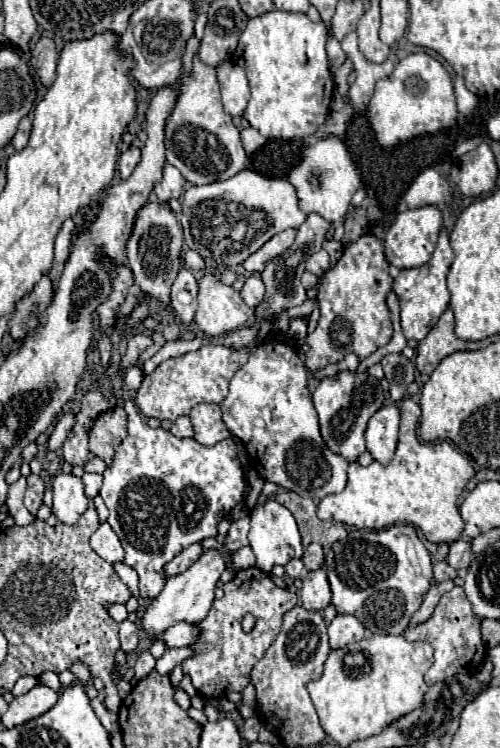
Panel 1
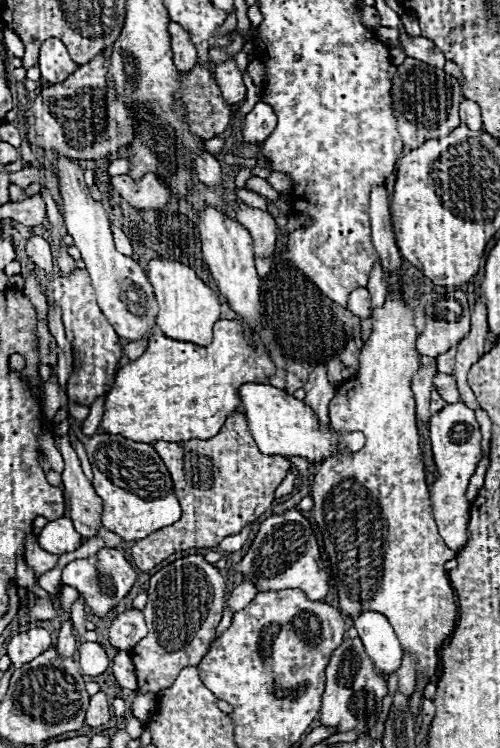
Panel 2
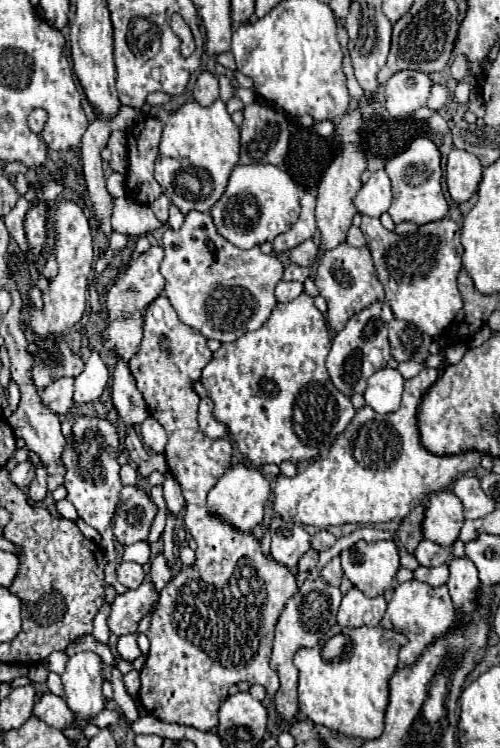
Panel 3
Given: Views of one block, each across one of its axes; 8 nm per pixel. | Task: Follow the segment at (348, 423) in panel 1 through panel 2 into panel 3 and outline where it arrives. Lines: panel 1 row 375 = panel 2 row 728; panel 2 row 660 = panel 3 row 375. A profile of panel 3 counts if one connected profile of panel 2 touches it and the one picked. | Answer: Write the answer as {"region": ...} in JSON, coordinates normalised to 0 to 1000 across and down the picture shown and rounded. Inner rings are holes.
{"region":[[[752,404],[712,422],[696,428],[688,441],[672,447],[664,455],[664,465],[652,479],[652,492],[660,500],[664,513],[688,527],[688,529],[708,529],[708,527],[728,527],[732,521],[732,508],[764,495],[776,481],[784,479],[780,473],[780,460],[776,460],[776,430],[788,425],[780,409],[772,404]]]}

